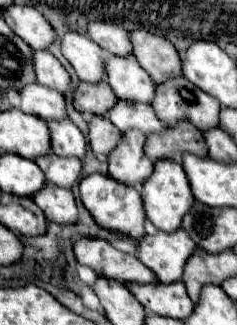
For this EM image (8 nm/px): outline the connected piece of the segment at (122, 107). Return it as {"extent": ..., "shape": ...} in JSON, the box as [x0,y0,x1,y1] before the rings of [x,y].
{"extent":[107,100,165,134],"shape":[[[117,100],[113,110],[109,110],[107,118],[119,130],[135,128],[135,130],[141,130],[143,134],[151,134],[151,132],[161,132],[165,128],[163,122],[153,112],[151,104],[143,104],[143,102],[121,102],[121,100]]]}

